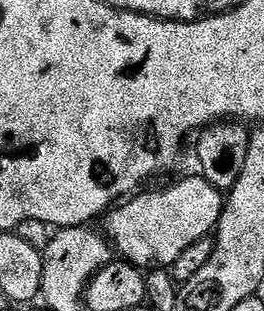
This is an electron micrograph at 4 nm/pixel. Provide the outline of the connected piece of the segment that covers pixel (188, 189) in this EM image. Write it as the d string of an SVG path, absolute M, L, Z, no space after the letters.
M199 175L184 177L181 181L176 181L173 185L168 185L165 189L156 189L153 193L137 192L127 198L123 203L117 204L115 208L107 214L108 220L107 236L114 246L115 252L123 260L130 262L137 267L144 265L164 265L170 267L186 251L186 247L191 247L193 243L198 243L198 239L212 237L216 231L216 225L220 222L220 216L224 210L226 200L225 194L214 183L206 183L206 179Z

